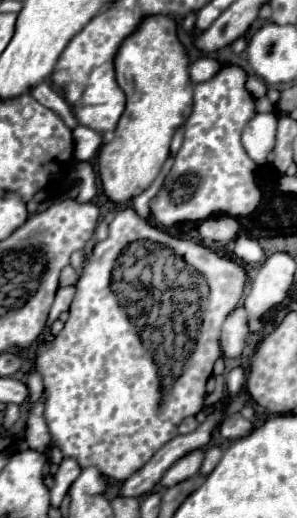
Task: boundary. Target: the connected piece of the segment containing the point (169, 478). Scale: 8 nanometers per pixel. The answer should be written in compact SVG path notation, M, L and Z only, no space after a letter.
M197 449L197 451L189 453L189 455L181 457L181 459L179 459L175 465L171 465L171 467L167 469L167 473L161 477L161 485L163 485L163 487L173 487L173 485L177 485L177 483L181 483L181 481L197 475L197 473L199 473L199 467L201 467L201 463L203 463L203 455L205 455L205 453L203 453L201 449Z

